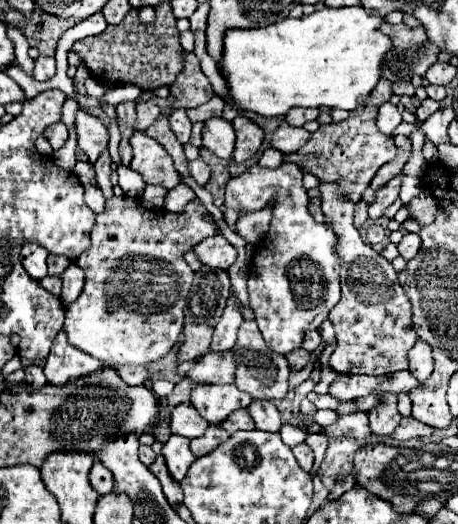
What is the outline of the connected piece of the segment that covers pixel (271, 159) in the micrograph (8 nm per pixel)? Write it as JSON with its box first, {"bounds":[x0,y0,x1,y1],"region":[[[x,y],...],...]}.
{"bounds":[259,148,283,168],"region":[[[275,148],[265,150],[261,154],[261,158],[259,158],[259,166],[263,166],[263,168],[277,168],[281,164],[283,164],[283,154],[279,150],[275,150]]]}

